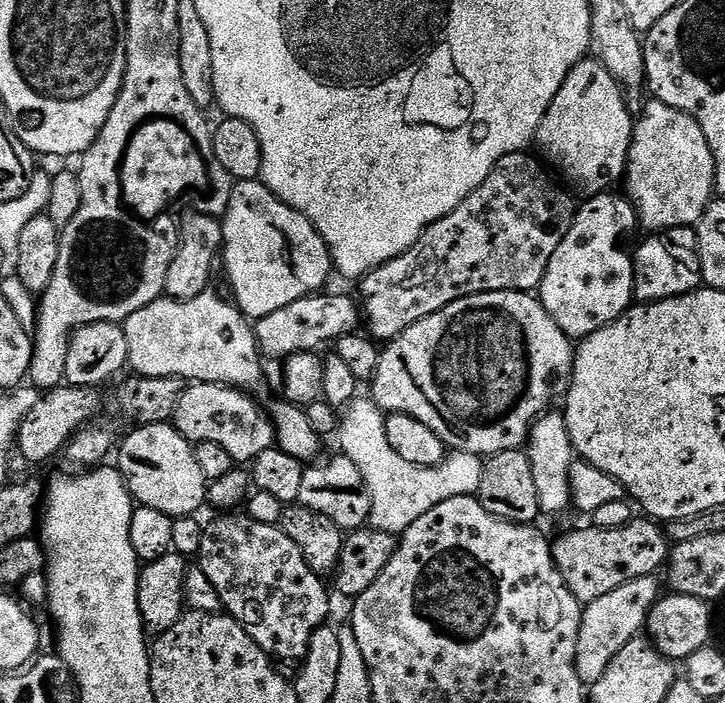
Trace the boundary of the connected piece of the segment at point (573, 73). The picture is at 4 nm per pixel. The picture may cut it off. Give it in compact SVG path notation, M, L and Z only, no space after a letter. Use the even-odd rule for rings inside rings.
M585 58L572 67L566 82L562 82L562 90L558 90L554 102L550 102L550 110L546 110L536 131L535 143L540 144L541 150L548 155L549 165L557 164L560 167L561 174L568 179L567 187L577 197L600 196L616 186L612 184L618 183L619 180L621 183L625 175L633 127L633 109L628 107L626 93L617 84L614 74L610 74L610 70L606 70L606 66L602 66L599 60Z

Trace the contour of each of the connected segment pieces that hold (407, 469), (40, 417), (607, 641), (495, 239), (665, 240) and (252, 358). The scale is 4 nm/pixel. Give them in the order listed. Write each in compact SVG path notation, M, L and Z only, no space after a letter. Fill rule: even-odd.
M357 398L343 409L340 421L339 451L362 470L362 478L370 490L372 499L371 527L402 534L422 514L434 510L442 502L459 496L470 496L480 491L485 461L469 452L453 451L445 455L444 460L433 468L414 466L406 458L398 458L394 446L386 442L384 433L385 413L381 412L376 401L371 398Z
M61 386L45 391L36 399L30 414L16 431L15 451L24 460L32 464L44 464L55 452L63 453L73 434L80 431L86 424L93 423L100 412L100 396L95 387L76 388Z
M656 576L634 578L634 582L626 582L626 586L618 586L618 590L610 590L610 594L602 594L602 598L590 602L584 608L584 617L578 634L576 665L578 678L582 678L586 686L598 682L598 678L606 674L606 666L614 662L618 650L622 650L626 642L630 642L645 631L648 614L662 595L658 581Z
M527 151L506 154L506 158L502 158L496 163L494 170L486 178L486 182L482 182L482 186L478 186L478 190L471 192L457 208L450 210L450 214L438 218L438 222L434 222L425 232L422 232L413 248L407 248L405 252L398 254L398 258L378 266L373 272L367 272L359 281L358 287L360 287L361 294L368 296L365 300L362 300L362 316L366 321L366 328L368 324L369 330L367 329L367 331L373 341L391 342L395 340L410 326L414 326L414 322L418 322L422 318L450 306L450 302L454 302L458 298L466 298L474 294L486 294L487 292L527 292L532 294L539 289L542 278L546 274L546 266L550 266L550 258L554 258L554 250L558 250L558 242L562 242L562 238L566 238L566 234L574 222L578 204L571 191L565 190L563 187L560 189L552 181L551 174L547 172L549 169L543 163L540 165L534 157L528 155Z
M668 228L665 232L654 232L647 237L649 240L644 240L640 244L640 249L635 249L632 257L632 265L634 266L634 296L637 301L645 304L653 304L659 300L669 300L675 296L684 296L688 292L695 292L697 288L701 287L704 271L700 265L700 246L696 243L696 228Z
M209 290L201 294L198 298L190 298L189 300L173 300L171 298L161 298L155 300L152 304L147 304L142 310L138 310L134 314L130 314L130 318L122 321L122 327L126 336L126 346L128 347L128 361L131 371L138 376L179 376L185 382L199 382L201 384L227 384L230 388L238 388L241 390L253 390L264 380L264 372L260 369L260 360L262 361L262 353L256 334L251 323L244 321L244 316L232 304L227 304L220 296L215 296L215 291Z

